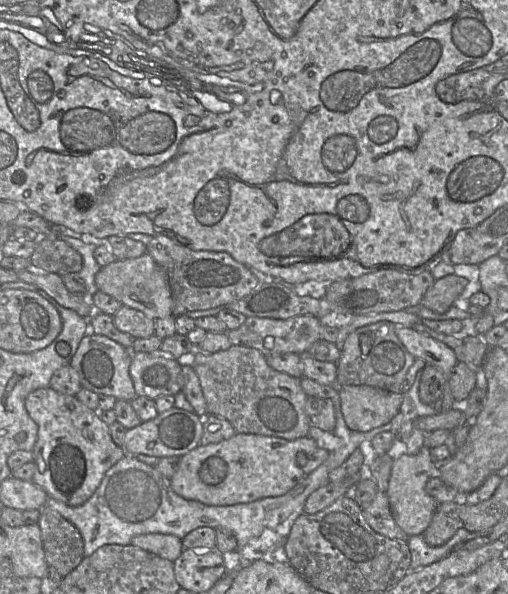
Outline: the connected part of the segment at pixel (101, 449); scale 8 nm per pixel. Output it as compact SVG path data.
M51 387L46 388L40 388L33 392L31 392L25 399L25 408L29 414L29 416L33 419L33 421L38 426L38 436L36 443L32 449L33 454L33 461L36 465L36 471L33 475L32 482L42 488L50 497L53 497L59 501L64 502L67 505L70 506L80 506L83 503L85 503L97 490L99 485L101 484L105 474L107 471L116 464L119 460L121 460L123 457L127 455L127 452L119 447L115 442L113 441L109 425L105 423L103 420L101 420L98 416L98 413L92 409L90 409L88 406L83 404L81 401L79 401L75 396L70 396L66 394L59 393L52 389Z

